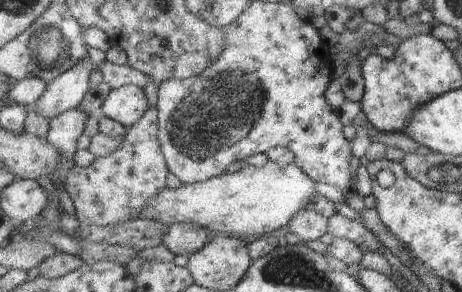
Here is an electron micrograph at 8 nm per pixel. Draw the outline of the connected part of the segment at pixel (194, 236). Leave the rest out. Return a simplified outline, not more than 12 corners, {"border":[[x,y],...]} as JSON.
{"border":[[175,223],[161,244],[173,254],[190,257],[213,237],[191,223]]}

